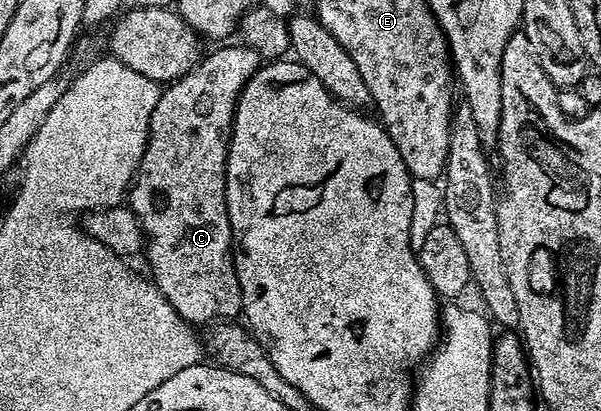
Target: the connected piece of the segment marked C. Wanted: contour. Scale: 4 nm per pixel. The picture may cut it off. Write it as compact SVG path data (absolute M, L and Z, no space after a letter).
M219 46L216 52L211 52L202 57L199 63L196 64L193 70L189 70L185 73L185 75L180 78L180 80L170 81L160 91L159 93L159 101L157 102L157 106L153 106L153 114L151 115L151 121L149 122L149 130L147 131L147 145L145 146L145 154L141 158L141 162L139 163L139 171L135 173L135 179L129 189L129 207L131 213L139 219L140 224L143 226L143 235L145 237L145 256L148 256L151 259L151 272L149 271L150 279L153 281L156 288L158 288L159 293L164 296L165 299L169 301L169 303L175 307L175 313L178 314L181 320L187 321L188 325L196 326L195 324L203 324L202 326L210 325L212 322L222 321L224 318L235 318L242 313L243 310L243 291L241 290L241 286L239 285L239 279L237 278L237 274L235 273L235 262L233 259L233 245L231 242L231 227L229 226L229 214L227 213L227 203L225 202L225 182L227 181L227 142L231 135L231 127L233 126L233 118L235 117L235 104L239 100L239 95L241 94L241 90L245 85L249 82L249 78L254 74L255 71L261 66L261 61L259 59L259 55L255 53L252 48L248 48L246 46L238 46L239 48L223 48L227 46Z

